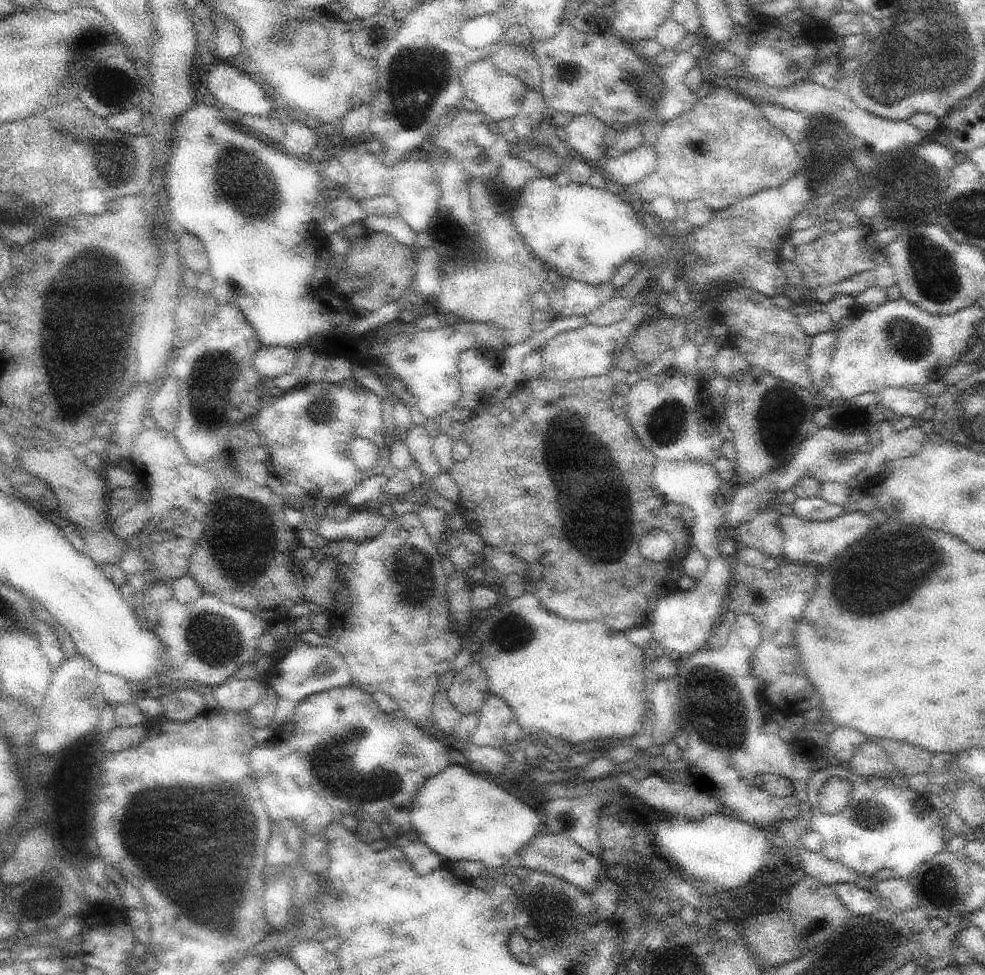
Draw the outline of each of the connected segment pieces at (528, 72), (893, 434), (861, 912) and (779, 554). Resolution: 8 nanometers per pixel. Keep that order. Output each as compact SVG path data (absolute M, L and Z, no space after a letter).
M511 44L507 48L501 48L499 54L495 52L493 62L503 72L511 72L513 76L517 76L523 84L527 84L529 90L541 90L541 66L535 54L531 50L525 50L525 46Z
M881 422L879 438L881 438L881 444L877 448L873 448L865 474L875 474L879 460L883 462L883 460L893 460L893 458L911 458L925 444L925 434L919 430L919 422L903 432L893 430L889 422Z
M833 884L831 890L841 898L841 902L855 914L855 916L865 916L871 912L879 912L885 902L879 900L875 892L861 890L853 884Z
M777 504L773 508L759 516L755 516L751 522L745 522L737 528L735 540L743 544L743 548L755 548L761 550L765 556L775 558L777 562L787 562L783 554L783 536L781 528L777 526L777 518L781 514L777 512Z

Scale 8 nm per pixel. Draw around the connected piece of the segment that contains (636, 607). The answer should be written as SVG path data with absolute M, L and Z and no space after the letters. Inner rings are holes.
M609 374L607 376L597 376L597 378L583 378L583 380L531 380L531 382L523 382L521 386L517 386L517 390L513 390L513 394L509 394L509 398L505 398L503 402L481 410L479 414L467 414L467 416L447 416L441 414L439 418L439 430L443 434L447 434L453 444L455 442L465 442L469 446L469 456L465 462L455 462L449 476L455 480L457 488L459 488L459 508L465 520L465 528L479 534L479 538L485 542L487 548L497 548L505 554L515 554L519 558L523 558L529 564L529 586L533 590L533 594L537 596L537 600L541 602L541 606L545 606L549 612L553 612L559 618L565 620L575 620L575 622L603 622L605 626L609 626L609 630L613 632L621 632L625 634L625 630L631 628L651 628L655 622L655 612L657 612L657 602L671 594L677 592L677 580L681 578L681 564L689 552L691 546L691 530L683 524L681 518L669 518L665 514L665 504L667 500L663 498L661 490L655 486L653 482L653 468L657 458L645 448L641 446L641 442L635 438L633 428L629 424L629 416L627 416L627 396L621 396L615 390L615 382L611 382ZM577 398L583 398L585 402L589 402L589 410L583 418L577 418ZM509 410L513 414L513 422L509 426L499 424L497 422L497 414ZM649 530L665 530L673 540L675 540L675 554L671 556L669 562L677 562L677 572L675 576L669 576L669 570L665 570L667 562L663 564L653 564L645 558L639 556L639 540L643 534L647 534Z

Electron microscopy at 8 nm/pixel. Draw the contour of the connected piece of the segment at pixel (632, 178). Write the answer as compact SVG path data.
M641 144L631 154L619 156L619 158L607 158L603 160L603 172L609 178L611 184L619 186L635 186L649 178L657 170L657 156L653 146Z

